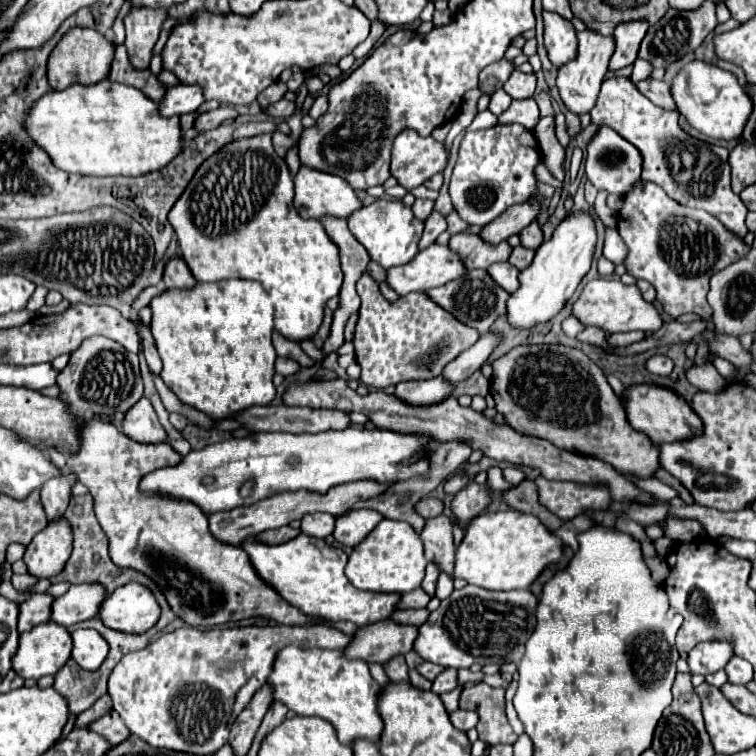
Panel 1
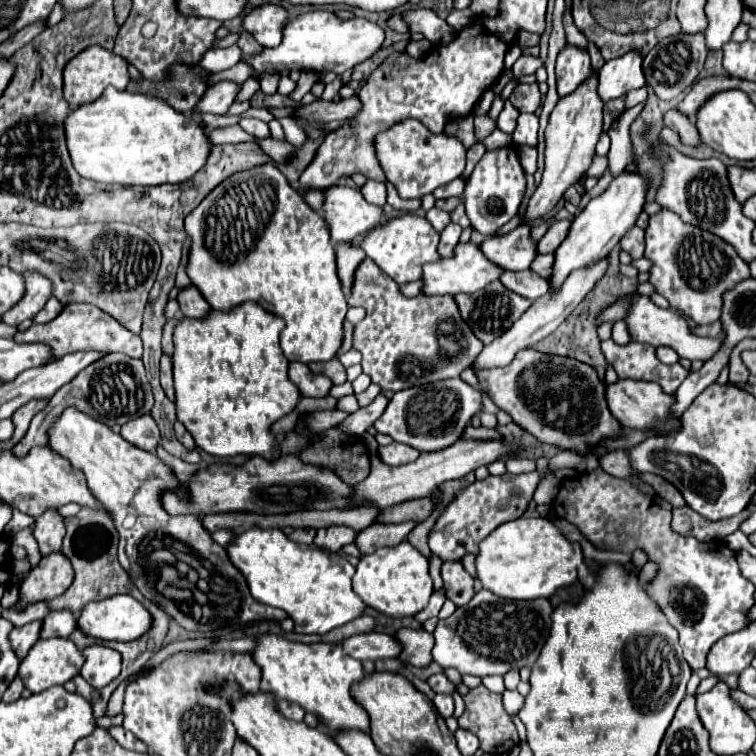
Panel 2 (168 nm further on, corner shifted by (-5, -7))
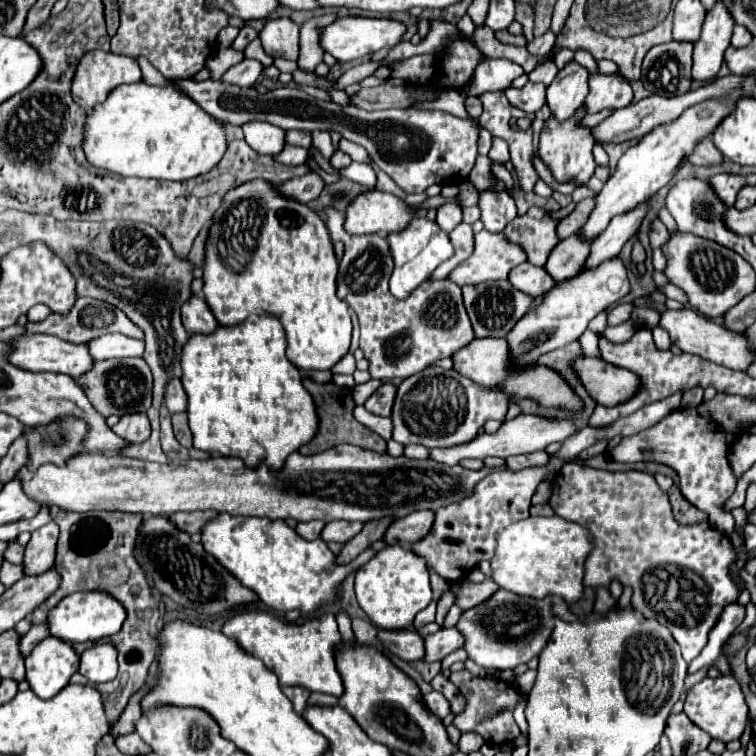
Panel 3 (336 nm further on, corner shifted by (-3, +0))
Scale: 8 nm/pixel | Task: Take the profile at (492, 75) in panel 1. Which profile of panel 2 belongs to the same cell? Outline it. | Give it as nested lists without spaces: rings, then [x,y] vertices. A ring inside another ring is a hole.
[[[521,55],[511,69],[513,69],[513,73],[515,73],[515,79],[519,79],[521,75],[531,75],[531,73],[535,73],[539,67],[543,67],[543,61],[541,61],[539,57]]]

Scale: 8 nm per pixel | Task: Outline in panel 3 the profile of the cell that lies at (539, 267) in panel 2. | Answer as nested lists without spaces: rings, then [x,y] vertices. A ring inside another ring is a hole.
[[[577,236],[561,240],[545,262],[545,270],[555,282],[563,282],[579,272],[589,252],[589,242],[581,242]]]

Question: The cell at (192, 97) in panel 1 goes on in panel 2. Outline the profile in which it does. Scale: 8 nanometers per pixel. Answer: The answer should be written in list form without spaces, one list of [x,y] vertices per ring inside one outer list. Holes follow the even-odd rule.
[[[217,81],[213,83],[207,93],[203,95],[203,99],[199,101],[199,105],[195,107],[193,113],[227,113],[227,109],[231,107],[231,103],[235,101],[237,93],[241,91],[241,85],[233,83],[233,81]]]

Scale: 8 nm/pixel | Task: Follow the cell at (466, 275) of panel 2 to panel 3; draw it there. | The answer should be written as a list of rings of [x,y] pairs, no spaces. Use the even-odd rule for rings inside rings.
[[[481,230],[475,234],[473,254],[449,274],[449,280],[459,286],[481,284],[487,280],[505,280],[509,270],[525,260],[527,258],[521,246],[507,242],[503,234]]]

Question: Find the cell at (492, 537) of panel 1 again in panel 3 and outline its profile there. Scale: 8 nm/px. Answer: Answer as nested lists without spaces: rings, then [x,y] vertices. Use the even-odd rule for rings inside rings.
[[[529,516],[497,532],[497,550],[491,558],[491,578],[499,588],[533,598],[557,594],[577,602],[583,594],[583,562],[591,550],[589,532],[559,516]]]

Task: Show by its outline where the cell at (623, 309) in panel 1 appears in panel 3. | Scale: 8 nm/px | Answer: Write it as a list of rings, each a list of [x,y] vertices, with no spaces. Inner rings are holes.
[[[691,308],[681,310],[665,310],[659,318],[659,326],[669,332],[671,342],[679,346],[683,352],[697,354],[703,360],[715,362],[719,366],[731,368],[731,370],[747,370],[747,366],[753,360],[753,354],[749,352],[749,342],[743,338],[743,334],[735,334],[731,330],[723,330],[721,324],[697,314]]]

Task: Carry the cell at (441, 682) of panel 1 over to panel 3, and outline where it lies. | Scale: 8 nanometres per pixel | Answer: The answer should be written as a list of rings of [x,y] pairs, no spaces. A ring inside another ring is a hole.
[[[429,692],[425,698],[425,704],[427,708],[437,716],[437,718],[445,718],[449,712],[451,712],[451,706],[447,702],[447,698],[441,694],[441,692]]]

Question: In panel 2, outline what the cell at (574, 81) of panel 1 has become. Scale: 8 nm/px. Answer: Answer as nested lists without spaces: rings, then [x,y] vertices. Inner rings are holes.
[[[595,73],[585,83],[581,83],[575,93],[559,99],[549,117],[549,125],[545,129],[545,169],[543,169],[543,179],[535,189],[527,207],[529,219],[549,215],[557,205],[557,201],[563,197],[563,193],[587,175],[601,133],[603,133],[603,101],[597,95],[597,73]]]

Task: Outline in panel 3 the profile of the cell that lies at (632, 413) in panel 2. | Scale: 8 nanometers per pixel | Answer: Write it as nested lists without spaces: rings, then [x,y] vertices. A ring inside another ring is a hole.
[[[577,358],[573,368],[581,376],[589,396],[607,408],[627,402],[637,394],[637,390],[641,390],[641,380],[637,374],[607,364],[599,358]]]

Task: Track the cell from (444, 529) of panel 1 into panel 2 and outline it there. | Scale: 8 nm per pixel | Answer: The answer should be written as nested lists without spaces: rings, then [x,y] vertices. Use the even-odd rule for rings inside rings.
[[[459,561],[443,563],[441,577],[445,583],[447,599],[451,599],[457,607],[467,605],[467,601],[471,601],[471,597],[475,595],[473,577],[463,569],[463,565]]]

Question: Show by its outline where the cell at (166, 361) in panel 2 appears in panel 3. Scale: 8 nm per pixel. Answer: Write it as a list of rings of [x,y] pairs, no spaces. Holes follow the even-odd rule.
[[[171,378],[169,384],[165,386],[165,404],[167,404],[167,408],[169,408],[171,414],[175,414],[175,412],[183,412],[183,410],[187,408],[185,390],[183,390],[179,378]]]

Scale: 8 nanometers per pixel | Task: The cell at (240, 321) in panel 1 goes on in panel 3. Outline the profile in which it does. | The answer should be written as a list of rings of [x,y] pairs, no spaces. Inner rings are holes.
[[[249,316],[235,326],[217,326],[211,334],[189,334],[181,354],[181,382],[187,394],[189,428],[195,448],[237,456],[247,466],[265,462],[273,470],[279,470],[293,450],[313,438],[317,430],[315,404],[301,384],[299,370],[287,360],[285,346],[285,332],[275,316]]]

